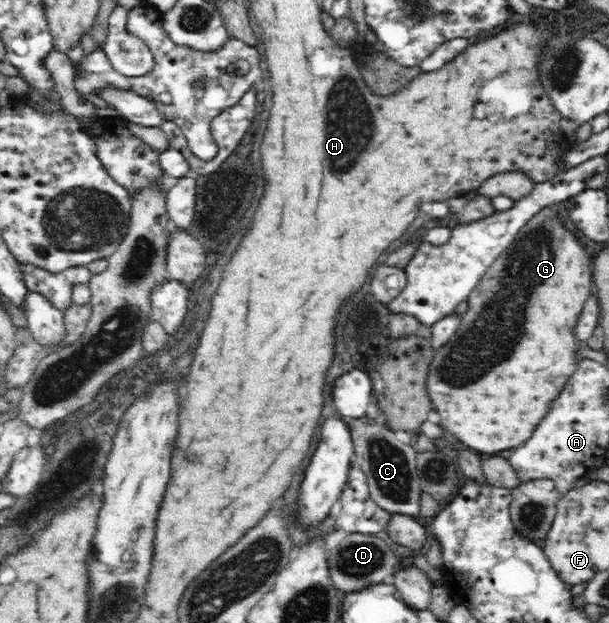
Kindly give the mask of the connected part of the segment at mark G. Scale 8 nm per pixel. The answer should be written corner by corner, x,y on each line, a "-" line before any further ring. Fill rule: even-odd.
549,205
542,208
533,218
519,230
517,237
513,243
505,249
505,251
497,257
492,266
482,275
477,287
469,294
466,299
467,309
462,313
459,329
455,331
453,337
434,351
434,359
430,363
427,379
427,392
432,403
433,414
435,418
441,417
436,421
441,421
443,427
457,437
463,445
477,449
481,453
497,453
509,447
519,447
521,443
525,443
529,439
529,435
533,435
537,423
541,423
541,419
545,417
545,411
549,411
549,399
557,399
557,395
563,391
569,375
573,375
574,368
581,361
578,355
579,340
575,338
575,325
577,325
578,316
581,315
583,305
587,298
591,295
593,289
593,281
589,277
589,259
585,249
581,247
581,243
577,243
575,235
571,231
567,231
563,227
561,221
561,209
563,205

